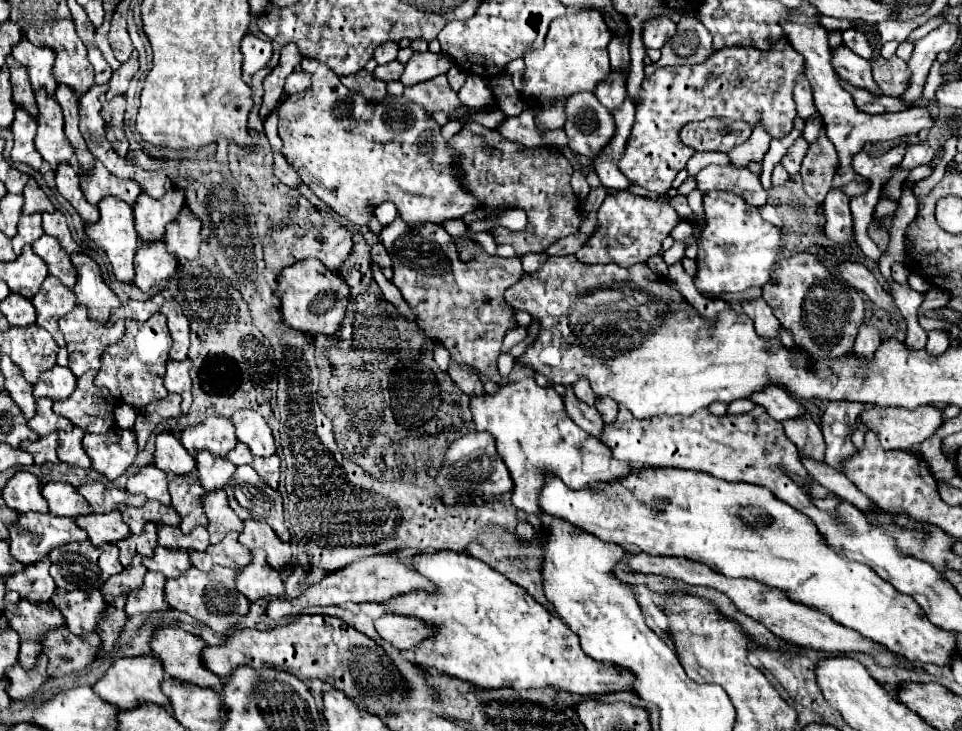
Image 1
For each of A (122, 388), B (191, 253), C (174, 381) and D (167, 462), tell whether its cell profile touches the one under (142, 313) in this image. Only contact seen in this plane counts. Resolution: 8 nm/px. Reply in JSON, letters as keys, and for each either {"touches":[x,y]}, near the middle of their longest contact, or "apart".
{"A":{"touches":[143,321]},"B":"apart","C":"apart","D":"apart"}

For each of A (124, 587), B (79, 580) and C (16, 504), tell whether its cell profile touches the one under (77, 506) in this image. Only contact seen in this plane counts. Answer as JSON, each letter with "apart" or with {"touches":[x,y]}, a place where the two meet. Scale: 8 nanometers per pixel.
{"A":"apart","B":"apart","C":{"touches":[45,499]}}

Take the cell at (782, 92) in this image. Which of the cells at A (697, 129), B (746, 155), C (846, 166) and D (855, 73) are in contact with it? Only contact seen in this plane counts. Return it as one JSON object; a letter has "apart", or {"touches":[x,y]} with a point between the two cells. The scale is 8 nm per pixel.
{"A":{"touches":[682,140]},"B":{"touches":[764,128]},"C":{"touches":[798,53]},"D":"apart"}

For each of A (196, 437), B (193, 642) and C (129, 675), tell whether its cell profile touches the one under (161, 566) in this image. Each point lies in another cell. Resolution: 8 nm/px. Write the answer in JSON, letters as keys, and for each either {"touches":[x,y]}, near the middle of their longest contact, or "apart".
{"A":"apart","B":"apart","C":"apart"}

